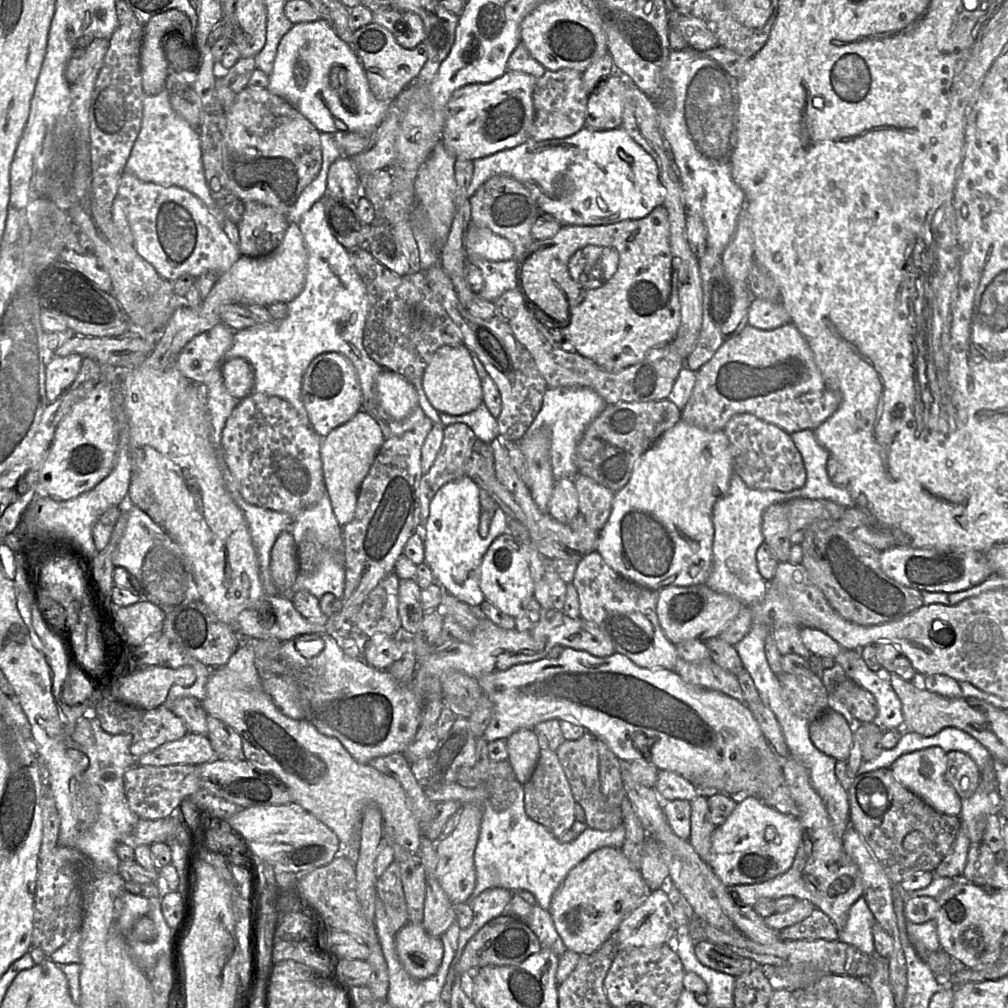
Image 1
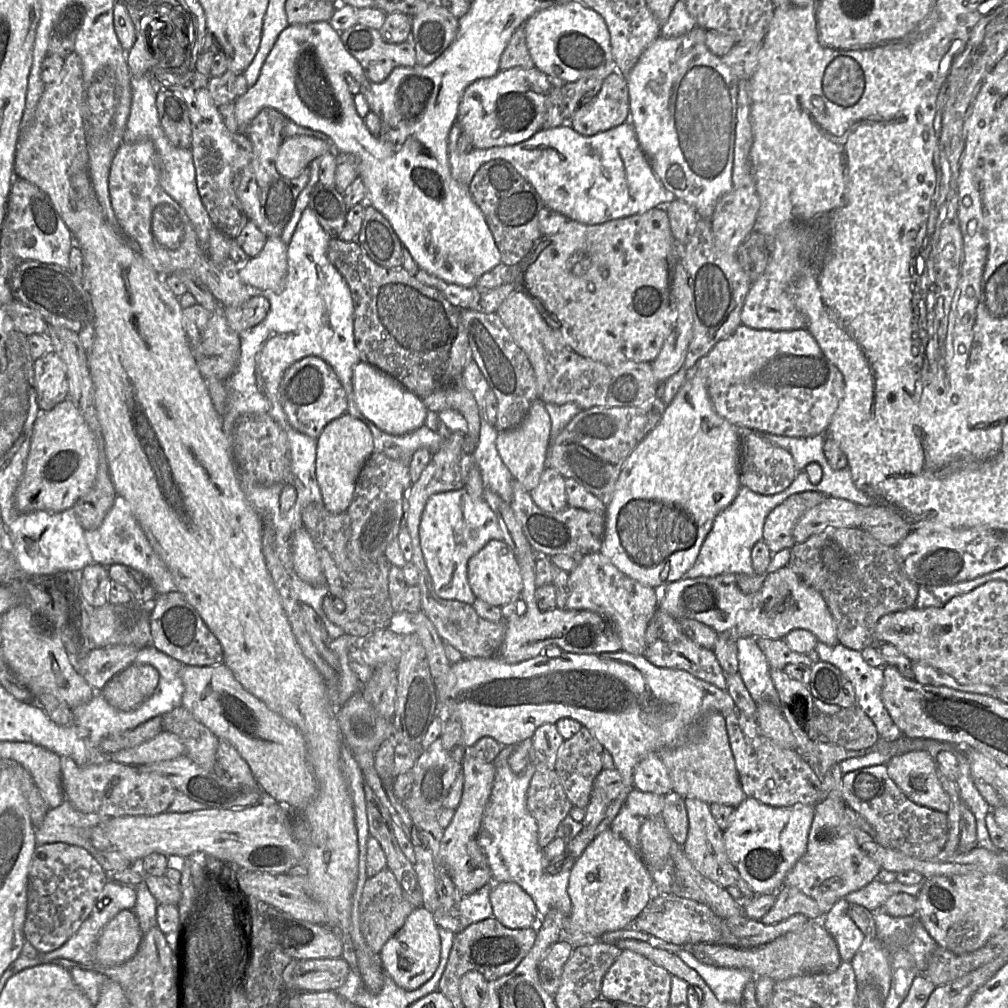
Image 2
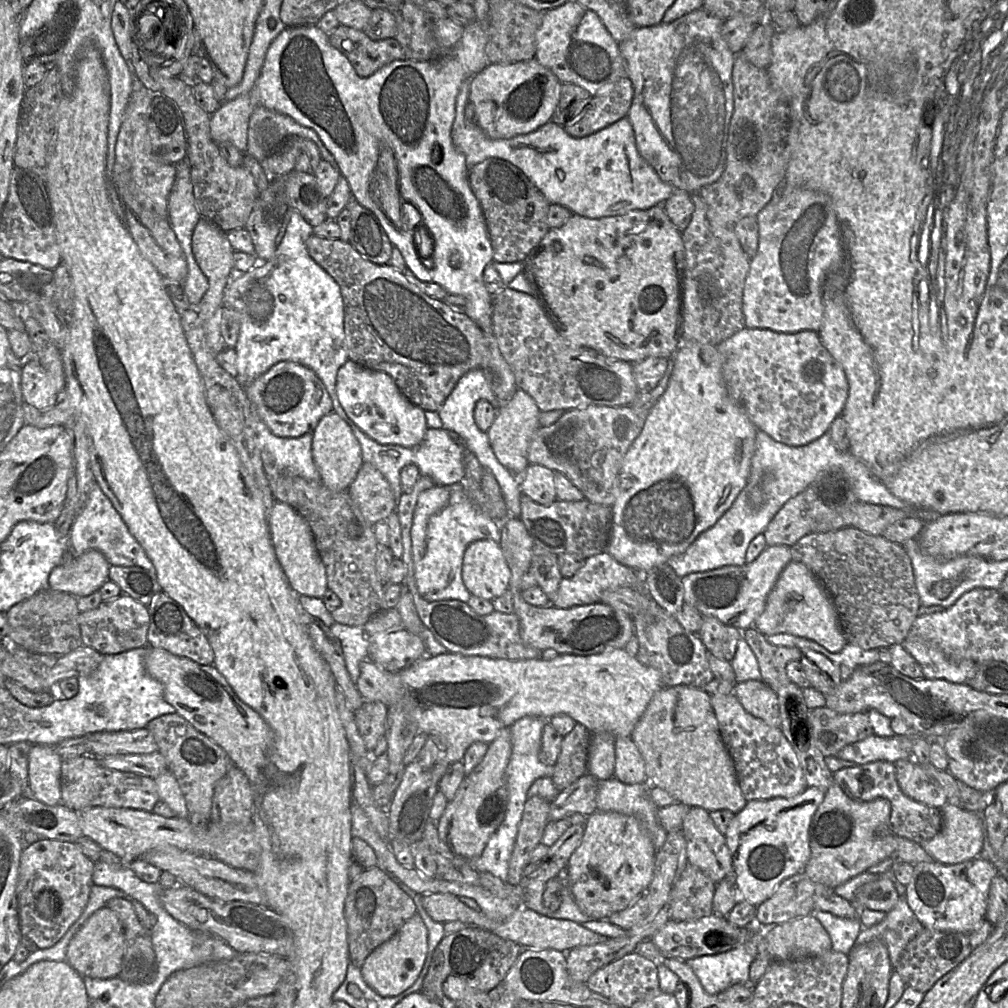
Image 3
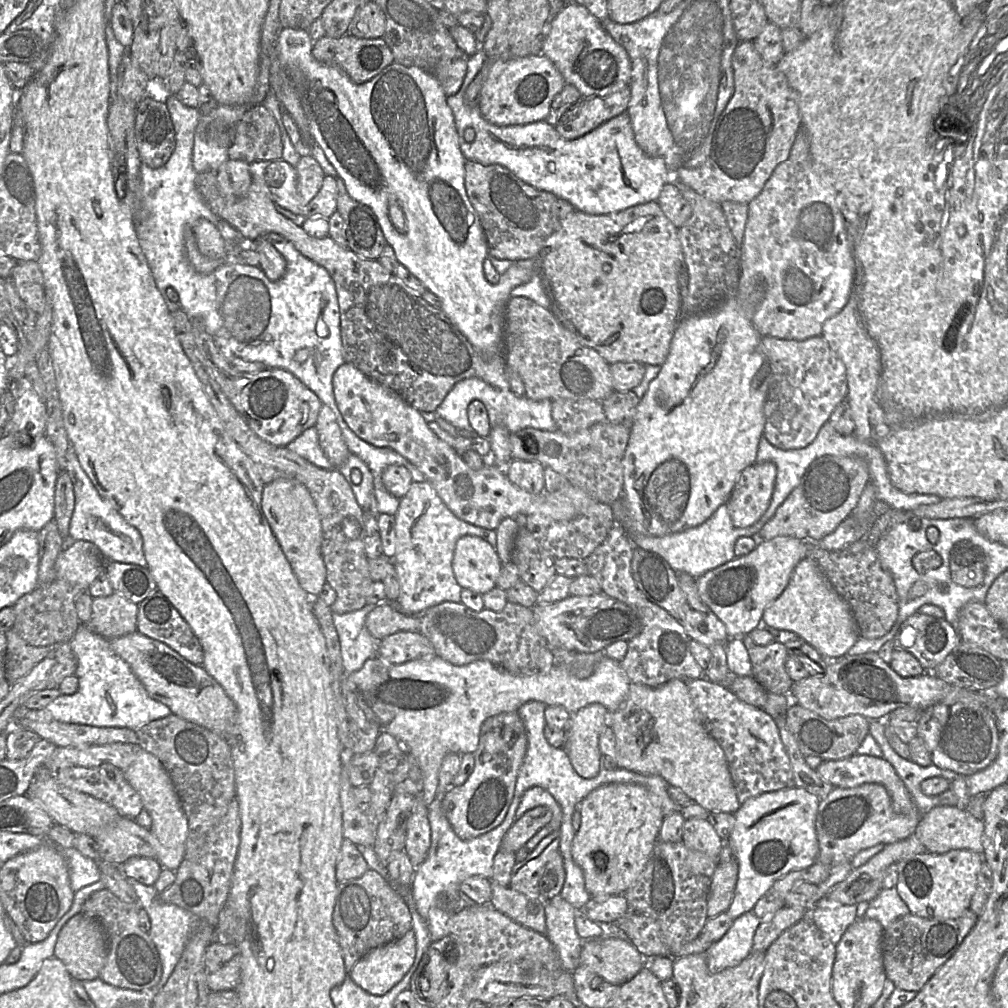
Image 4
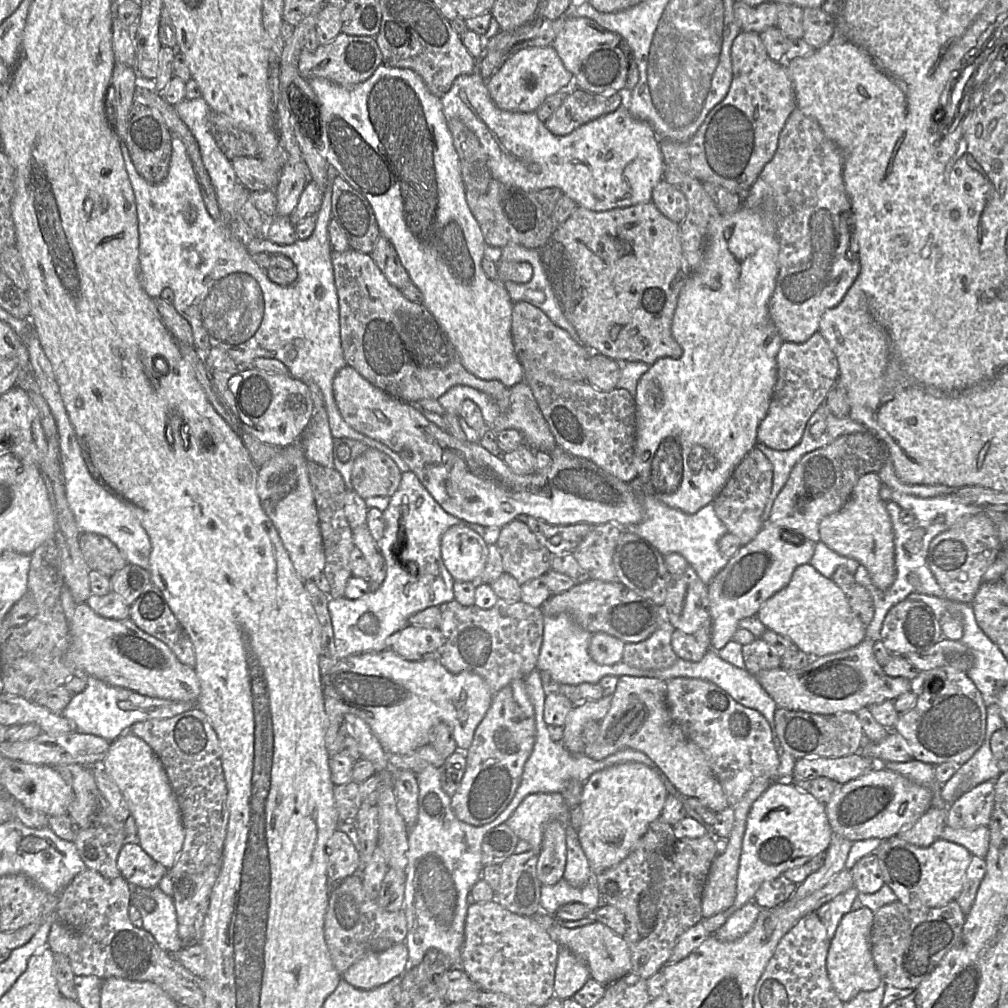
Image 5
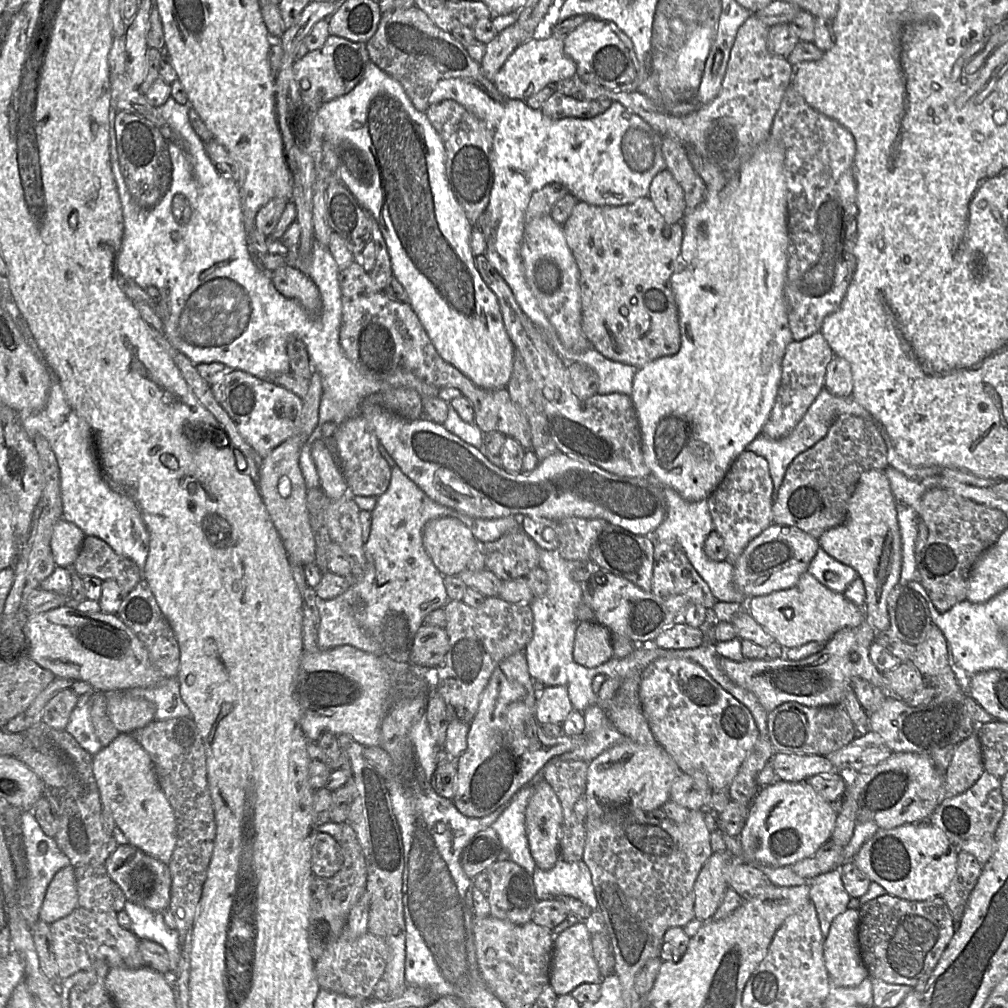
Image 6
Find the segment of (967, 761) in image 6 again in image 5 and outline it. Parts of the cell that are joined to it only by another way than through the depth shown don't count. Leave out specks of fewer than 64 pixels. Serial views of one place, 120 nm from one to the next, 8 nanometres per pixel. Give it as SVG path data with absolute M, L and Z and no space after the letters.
M931 806L910 828L906 828L896 836L918 847L929 847L944 828L947 816L945 807Z

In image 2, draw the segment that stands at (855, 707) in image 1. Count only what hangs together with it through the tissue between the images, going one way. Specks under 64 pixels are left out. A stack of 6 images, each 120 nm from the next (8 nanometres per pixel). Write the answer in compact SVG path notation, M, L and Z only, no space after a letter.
M814 660L810 669L808 686L814 698L841 708L857 705L852 684L836 666L822 660Z

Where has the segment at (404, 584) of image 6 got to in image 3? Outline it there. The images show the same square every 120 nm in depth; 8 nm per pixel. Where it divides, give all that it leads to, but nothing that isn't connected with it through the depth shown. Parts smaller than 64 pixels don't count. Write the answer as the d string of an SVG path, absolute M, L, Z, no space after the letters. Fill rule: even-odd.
M463 484L435 485L423 491L417 500L411 528L414 576L420 596L427 601L460 600L468 602L471 593L462 580L462 564L466 548L478 540L493 540L500 544L499 523L477 508L469 499ZM335 622L330 630L341 643L346 668L356 687L361 662L368 658L370 638L361 626L347 626Z

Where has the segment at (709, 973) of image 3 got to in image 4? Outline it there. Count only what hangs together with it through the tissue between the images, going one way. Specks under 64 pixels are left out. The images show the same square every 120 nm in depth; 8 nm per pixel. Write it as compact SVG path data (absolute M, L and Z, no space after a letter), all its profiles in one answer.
M753 910L737 917L727 933L706 952L710 973L739 965L753 950L754 935L761 923Z

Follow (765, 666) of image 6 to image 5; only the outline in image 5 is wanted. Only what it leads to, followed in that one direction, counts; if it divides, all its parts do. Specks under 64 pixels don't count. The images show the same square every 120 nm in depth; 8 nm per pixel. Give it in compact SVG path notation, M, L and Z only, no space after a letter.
M864 638L858 645L837 653L817 657L798 670L783 667L763 670L755 678L771 696L778 707L814 714L855 713L861 708L885 700L894 701L900 695L912 691L913 683L904 677L890 677L875 659L874 643Z

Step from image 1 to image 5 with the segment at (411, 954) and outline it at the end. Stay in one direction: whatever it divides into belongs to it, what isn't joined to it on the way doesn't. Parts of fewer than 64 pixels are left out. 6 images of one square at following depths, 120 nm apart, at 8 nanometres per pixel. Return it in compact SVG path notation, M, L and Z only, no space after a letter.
M403 942L358 960L342 977L358 989L371 990L400 976L407 961L408 949Z

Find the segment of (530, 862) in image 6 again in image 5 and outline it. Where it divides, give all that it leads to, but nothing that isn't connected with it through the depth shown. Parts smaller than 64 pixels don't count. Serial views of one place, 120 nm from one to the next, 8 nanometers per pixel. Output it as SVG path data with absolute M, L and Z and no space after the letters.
M534 793L523 799L505 823L539 854L545 825L557 819L566 827L570 813L561 793Z

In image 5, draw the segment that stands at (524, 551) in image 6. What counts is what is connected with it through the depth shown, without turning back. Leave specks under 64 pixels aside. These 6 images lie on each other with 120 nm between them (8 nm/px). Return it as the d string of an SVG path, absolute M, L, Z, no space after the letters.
M516 520L503 526L495 544L502 558L504 573L520 584L542 577L551 569L553 555L530 531Z

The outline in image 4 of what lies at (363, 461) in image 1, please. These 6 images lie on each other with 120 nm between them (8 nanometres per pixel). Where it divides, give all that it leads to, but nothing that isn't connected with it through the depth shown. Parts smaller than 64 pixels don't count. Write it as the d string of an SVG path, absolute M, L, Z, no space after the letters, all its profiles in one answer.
M325 404L321 406L315 427L321 449L331 462L332 468L338 469L346 462L351 452L343 438L334 413Z

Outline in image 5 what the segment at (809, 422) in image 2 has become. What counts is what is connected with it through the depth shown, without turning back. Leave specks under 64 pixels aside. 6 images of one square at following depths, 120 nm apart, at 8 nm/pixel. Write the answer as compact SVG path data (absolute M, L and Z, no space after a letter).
M819 332L804 343L783 342L776 360L777 380L767 415L757 430L757 441L774 450L789 450L799 443L808 420L838 381L839 365Z

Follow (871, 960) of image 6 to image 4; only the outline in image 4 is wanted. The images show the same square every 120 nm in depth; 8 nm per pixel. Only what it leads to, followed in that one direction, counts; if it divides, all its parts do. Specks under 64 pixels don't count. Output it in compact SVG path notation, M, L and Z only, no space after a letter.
M970 909L951 919L923 918L912 913L897 918L883 930L881 950L887 978L898 989L919 992L956 952L977 920Z

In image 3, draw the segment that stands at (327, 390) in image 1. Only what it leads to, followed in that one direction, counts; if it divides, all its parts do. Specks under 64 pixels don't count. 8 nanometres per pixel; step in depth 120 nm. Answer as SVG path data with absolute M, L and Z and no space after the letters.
M281 361L244 387L258 417L279 437L299 437L316 428L320 419L333 412L333 404L323 382L308 367Z

